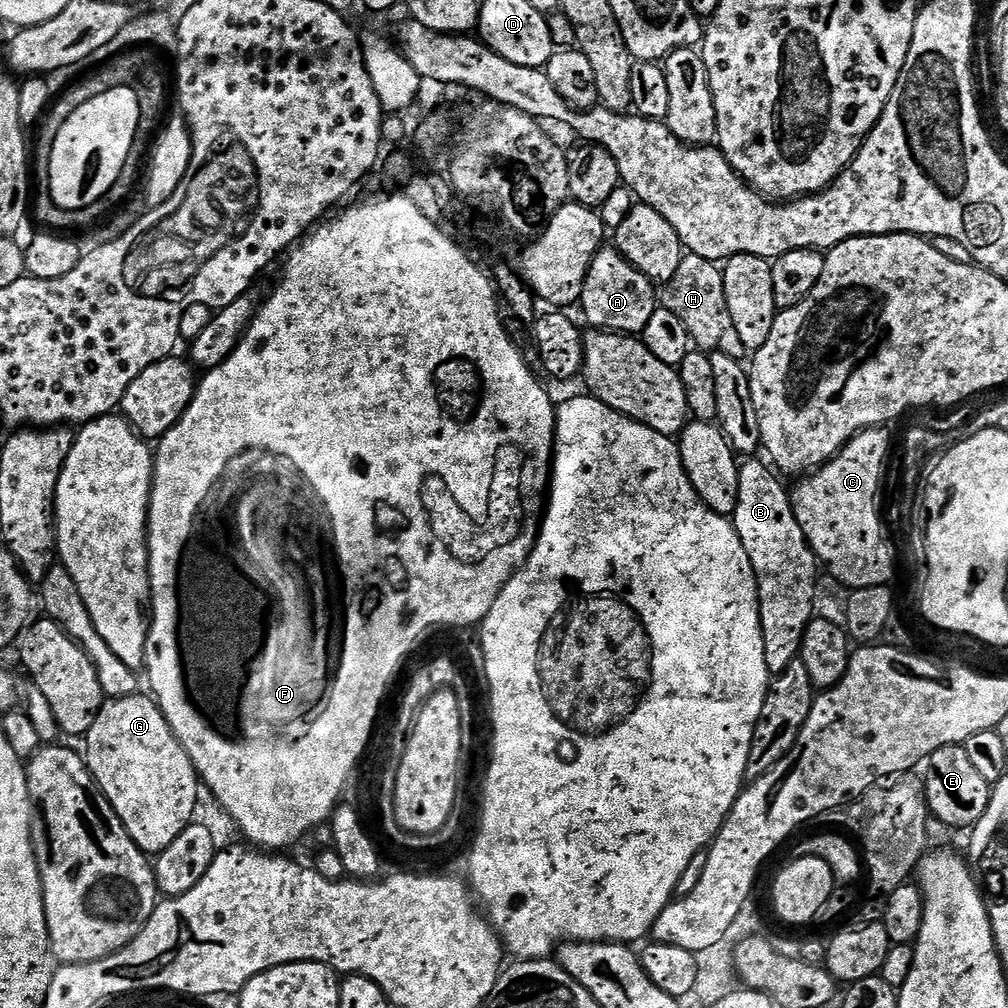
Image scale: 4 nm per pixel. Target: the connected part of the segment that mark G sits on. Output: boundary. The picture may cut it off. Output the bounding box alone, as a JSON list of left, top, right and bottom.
[86,695,202,854]

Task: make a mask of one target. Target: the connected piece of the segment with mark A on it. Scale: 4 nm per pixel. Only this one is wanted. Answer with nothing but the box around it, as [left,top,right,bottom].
[578,246,658,334]

